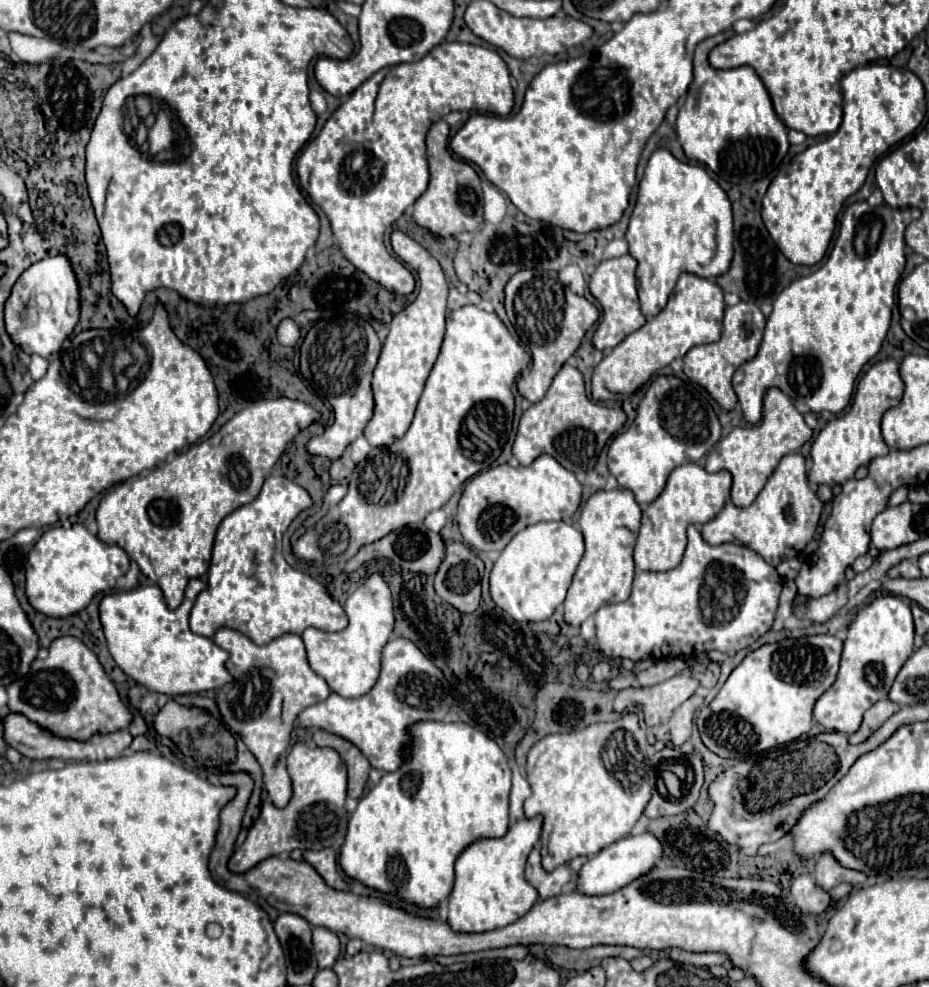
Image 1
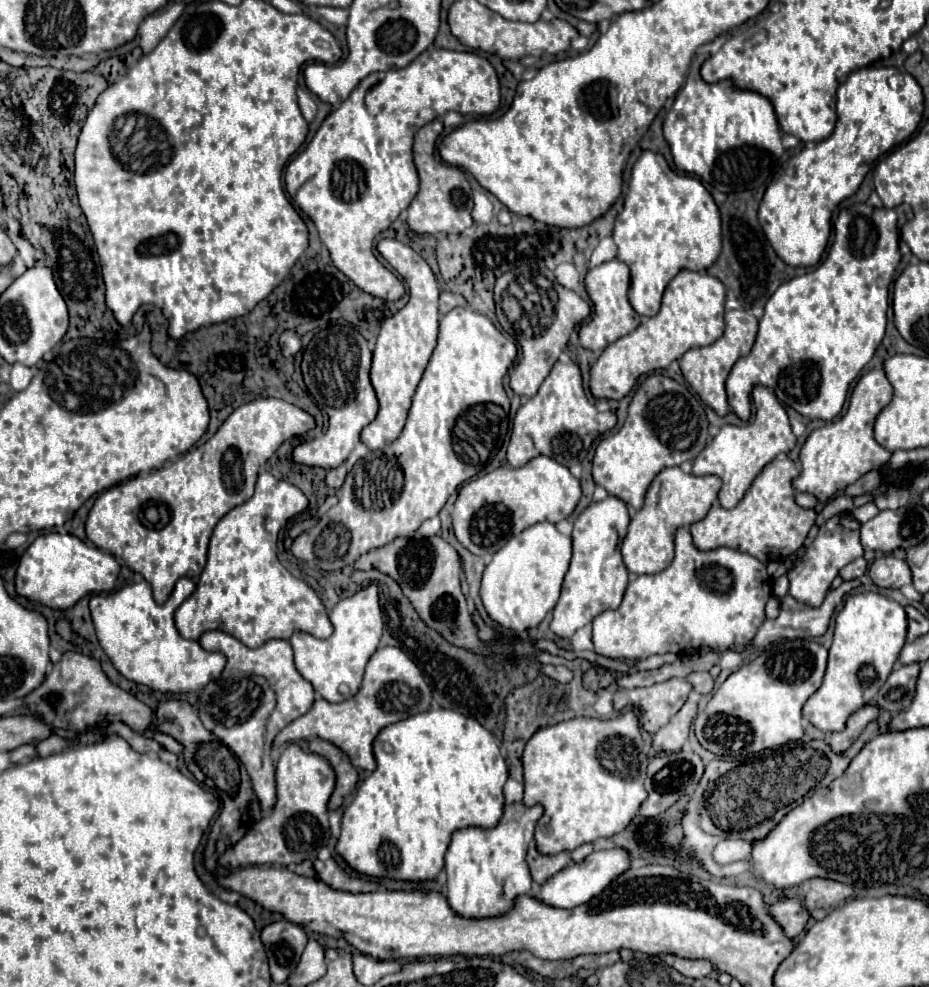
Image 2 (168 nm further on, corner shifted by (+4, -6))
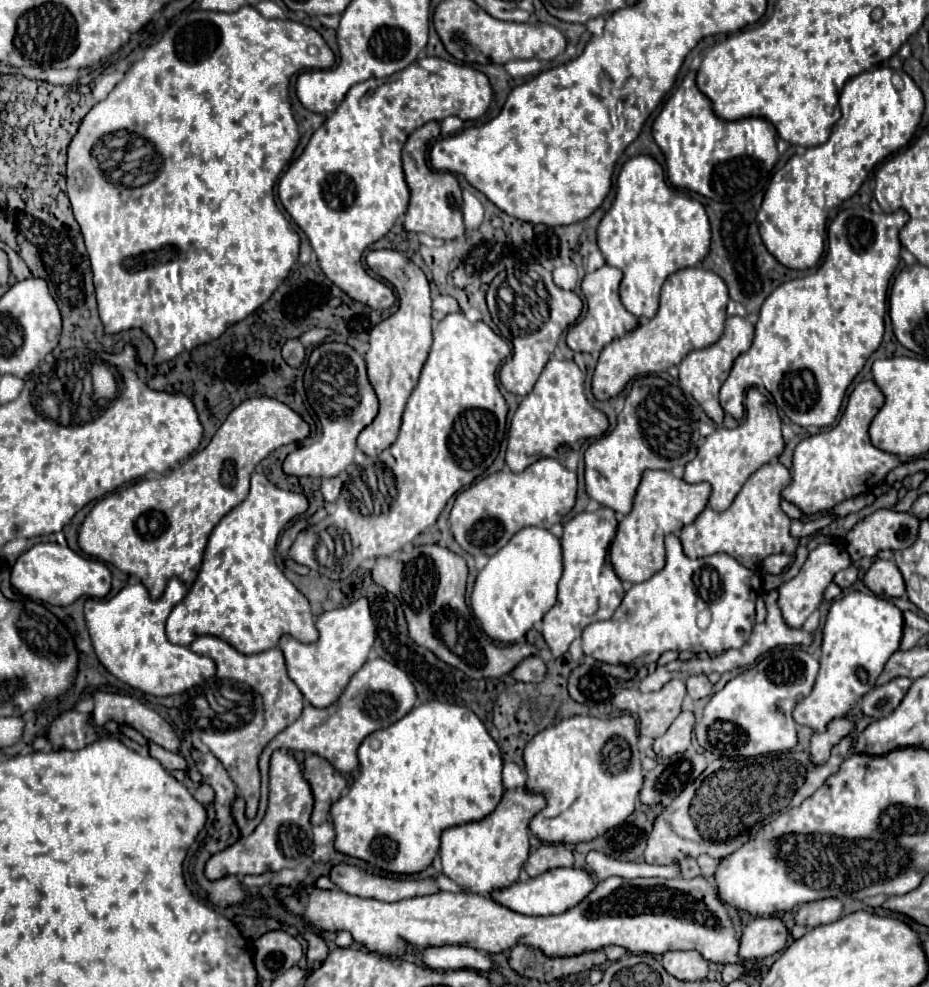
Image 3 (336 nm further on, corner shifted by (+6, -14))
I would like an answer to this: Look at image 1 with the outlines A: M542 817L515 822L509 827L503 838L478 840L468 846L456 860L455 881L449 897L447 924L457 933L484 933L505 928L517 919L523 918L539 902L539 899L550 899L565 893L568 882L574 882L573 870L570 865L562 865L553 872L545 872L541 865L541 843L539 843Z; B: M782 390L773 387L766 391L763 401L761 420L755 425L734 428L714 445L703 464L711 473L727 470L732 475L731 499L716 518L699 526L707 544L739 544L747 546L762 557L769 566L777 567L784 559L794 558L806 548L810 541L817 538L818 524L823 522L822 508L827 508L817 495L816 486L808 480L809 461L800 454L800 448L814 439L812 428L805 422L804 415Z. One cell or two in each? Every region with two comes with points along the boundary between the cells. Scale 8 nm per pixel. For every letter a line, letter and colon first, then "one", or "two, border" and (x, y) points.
A: two, border (538, 842), (527, 855), (524, 876), (534, 888), (539, 898)
B: two, border (799, 451), (788, 453), (775, 466), (763, 487), (748, 505), (739, 507), (730, 500)

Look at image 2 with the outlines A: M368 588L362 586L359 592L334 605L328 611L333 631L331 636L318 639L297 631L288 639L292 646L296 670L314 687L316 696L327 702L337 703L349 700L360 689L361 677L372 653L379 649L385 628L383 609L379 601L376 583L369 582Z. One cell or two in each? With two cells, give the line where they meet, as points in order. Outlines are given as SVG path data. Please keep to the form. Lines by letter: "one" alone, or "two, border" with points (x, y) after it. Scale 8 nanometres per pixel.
A: one

